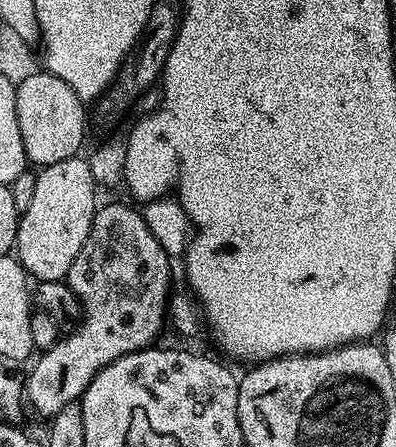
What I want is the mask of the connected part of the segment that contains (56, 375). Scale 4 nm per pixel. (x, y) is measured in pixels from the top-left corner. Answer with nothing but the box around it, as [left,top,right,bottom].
[23,203,171,418]

